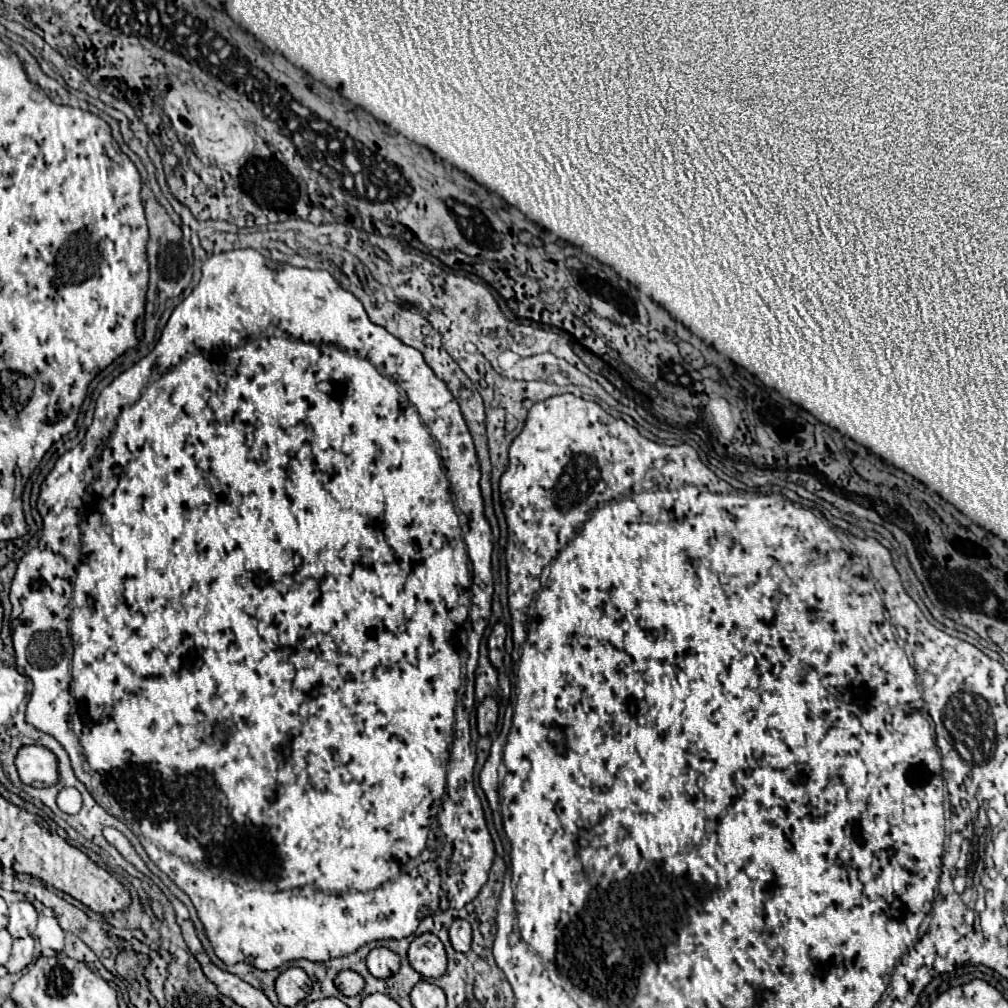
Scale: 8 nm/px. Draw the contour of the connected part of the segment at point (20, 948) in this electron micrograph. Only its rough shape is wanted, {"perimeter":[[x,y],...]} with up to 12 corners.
{"perimeter":[[33,938],[13,942],[9,972],[21,972],[33,960]]}

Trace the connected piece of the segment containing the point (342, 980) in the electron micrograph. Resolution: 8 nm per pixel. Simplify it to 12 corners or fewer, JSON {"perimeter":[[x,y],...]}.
{"perimeter":[[343,970],[335,986],[345,996],[357,996],[365,980],[353,970]]}

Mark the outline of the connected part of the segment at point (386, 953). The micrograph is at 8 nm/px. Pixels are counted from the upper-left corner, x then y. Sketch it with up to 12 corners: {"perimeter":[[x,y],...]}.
{"perimeter":[[373,948],[367,968],[375,978],[399,972],[399,956],[389,948]]}

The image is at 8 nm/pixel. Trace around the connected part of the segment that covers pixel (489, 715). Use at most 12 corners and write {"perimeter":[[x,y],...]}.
{"perimeter":[[485,698],[477,706],[479,734],[487,736],[497,724],[497,702]]}

